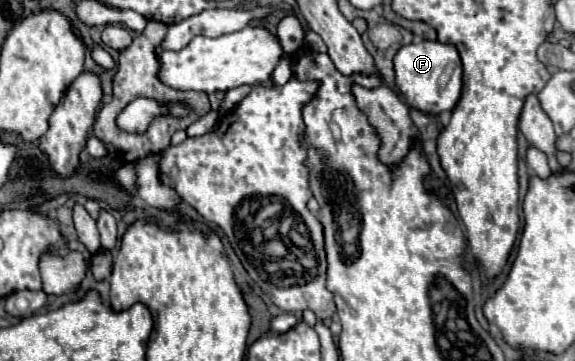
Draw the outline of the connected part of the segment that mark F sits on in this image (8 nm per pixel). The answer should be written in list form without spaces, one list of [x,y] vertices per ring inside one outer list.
[[[422,40],[418,44],[402,46],[394,56],[394,70],[396,84],[410,106],[432,114],[440,114],[456,106],[462,90],[462,62],[452,44],[444,44],[440,40]]]

